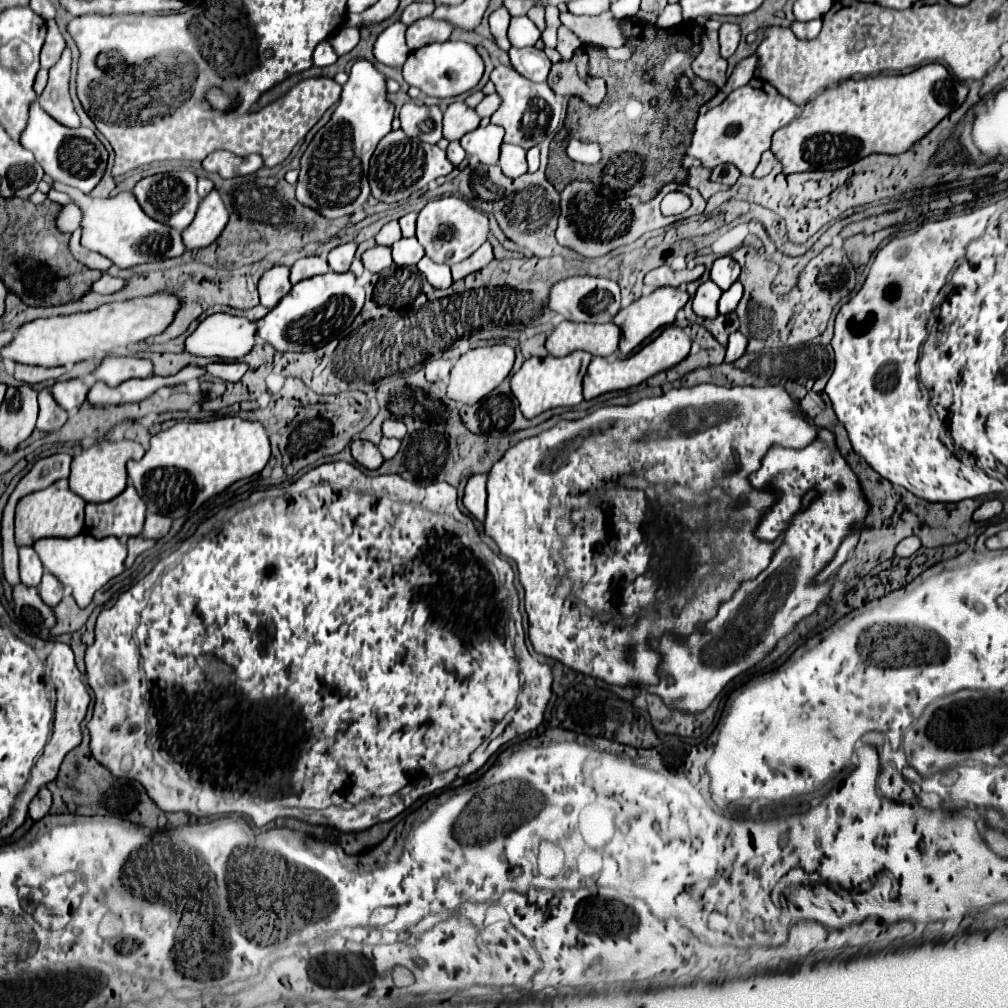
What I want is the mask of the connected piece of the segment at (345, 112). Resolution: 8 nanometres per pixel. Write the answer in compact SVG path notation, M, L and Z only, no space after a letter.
M356 60L350 78L342 88L342 100L332 120L310 142L300 158L300 174L296 182L296 200L324 218L340 218L362 208L370 196L368 160L376 144L392 130L394 106L386 100L386 76L376 72L370 60Z

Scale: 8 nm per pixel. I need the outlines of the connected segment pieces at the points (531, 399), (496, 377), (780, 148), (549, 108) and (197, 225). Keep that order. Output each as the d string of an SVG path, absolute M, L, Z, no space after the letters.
M576 350L564 358L528 358L522 368L510 378L510 390L520 402L520 410L526 418L534 418L550 408L558 406L576 406L580 404L582 398L582 378L586 374L586 368L590 364L592 356L588 352Z
M494 344L494 346L468 350L466 354L458 358L454 368L450 370L450 384L448 384L446 396L462 404L476 404L480 398L492 392L510 374L512 364L514 364L514 348L506 344Z
M924 64L908 74L898 76L866 76L860 80L844 80L834 88L826 88L814 100L810 100L802 114L792 120L788 126L780 128L772 136L772 152L780 160L784 174L794 172L808 172L808 170L836 170L848 166L864 156L870 154L902 154L906 152L916 140L928 134L944 116L948 116L954 108L958 108L968 94L964 84L964 94L956 92L958 80L950 76L950 72L942 64Z
M498 64L490 74L492 84L496 86L496 94L500 96L498 110L490 116L492 124L498 124L504 128L504 142L520 144L522 148L532 148L540 144L544 138L552 138L560 124L560 102L556 100L556 94L548 88L546 82L530 82L524 76L520 76L514 68Z
M212 190L200 202L192 224L186 230L182 230L184 246L188 250L210 246L222 234L226 222L228 222L228 210L224 208L220 194L216 190Z

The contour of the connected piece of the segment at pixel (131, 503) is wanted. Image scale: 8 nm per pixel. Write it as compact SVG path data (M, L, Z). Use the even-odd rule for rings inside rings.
M132 484L110 502L86 504L86 532L94 538L140 536L146 518L146 504Z

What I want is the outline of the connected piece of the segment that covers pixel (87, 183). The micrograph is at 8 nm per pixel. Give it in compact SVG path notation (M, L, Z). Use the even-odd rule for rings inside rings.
M34 102L30 106L30 120L20 138L20 144L36 156L36 162L42 166L44 174L48 174L56 182L78 188L84 194L90 194L104 176L108 152L106 152L104 144L96 138L96 134L84 126L66 128L66 126L58 124L52 116L48 116L40 108L38 102Z

